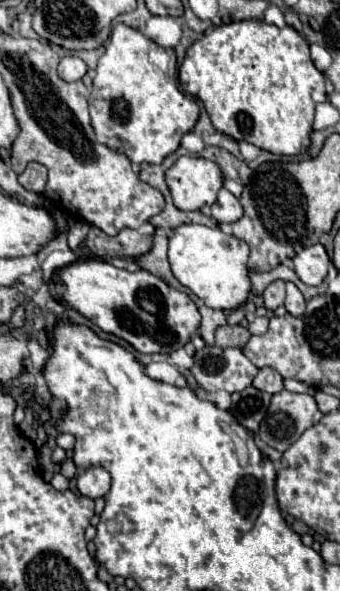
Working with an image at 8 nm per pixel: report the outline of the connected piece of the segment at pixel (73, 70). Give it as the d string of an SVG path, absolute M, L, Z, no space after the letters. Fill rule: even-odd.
M64 57L58 65L58 75L60 79L72 83L72 81L80 81L86 75L86 63L78 57Z

